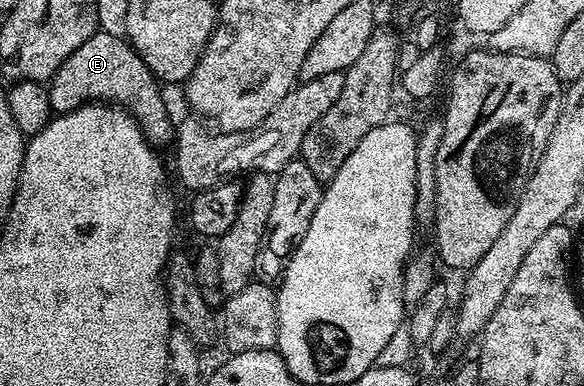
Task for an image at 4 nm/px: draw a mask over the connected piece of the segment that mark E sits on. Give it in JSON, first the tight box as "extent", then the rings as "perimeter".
{"extent":[48,30,175,147],"perimeter":[[[99,30],[62,63],[48,82],[48,94],[55,114],[69,113],[82,104],[99,101],[118,104],[138,122],[140,131],[154,147],[168,146],[175,138],[175,124],[160,91],[161,84],[135,48],[125,38]]]}

